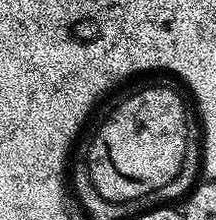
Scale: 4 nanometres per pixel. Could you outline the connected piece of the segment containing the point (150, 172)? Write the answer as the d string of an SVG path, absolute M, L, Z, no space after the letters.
M142 88L122 100L114 108L114 113L103 122L90 144L90 153L84 156L84 162L90 167L90 177L100 190L100 194L109 200L124 202L139 200L160 186L168 186L184 162L184 150L188 143L186 137L186 108L182 100L170 88Z

